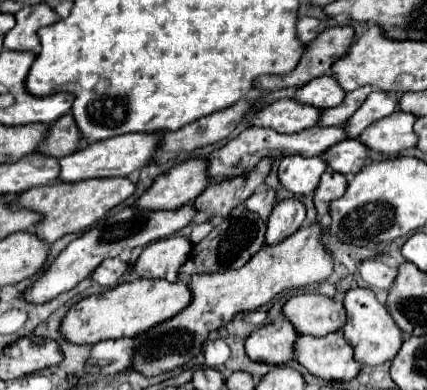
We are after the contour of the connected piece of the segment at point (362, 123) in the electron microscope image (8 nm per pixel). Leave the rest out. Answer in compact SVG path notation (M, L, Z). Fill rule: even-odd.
M375 89L367 101L353 113L353 117L347 121L347 133L351 139L359 137L359 133L363 133L371 123L379 121L381 117L391 115L399 105L399 99L395 93L383 93L379 89Z

